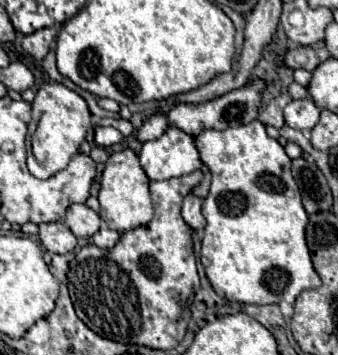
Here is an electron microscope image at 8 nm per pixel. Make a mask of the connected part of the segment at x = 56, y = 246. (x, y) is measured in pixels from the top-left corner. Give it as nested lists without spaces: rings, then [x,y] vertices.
[[[52,222],[52,224],[40,224],[40,242],[48,252],[54,254],[68,254],[76,248],[78,240],[70,232],[70,228],[62,222]]]

